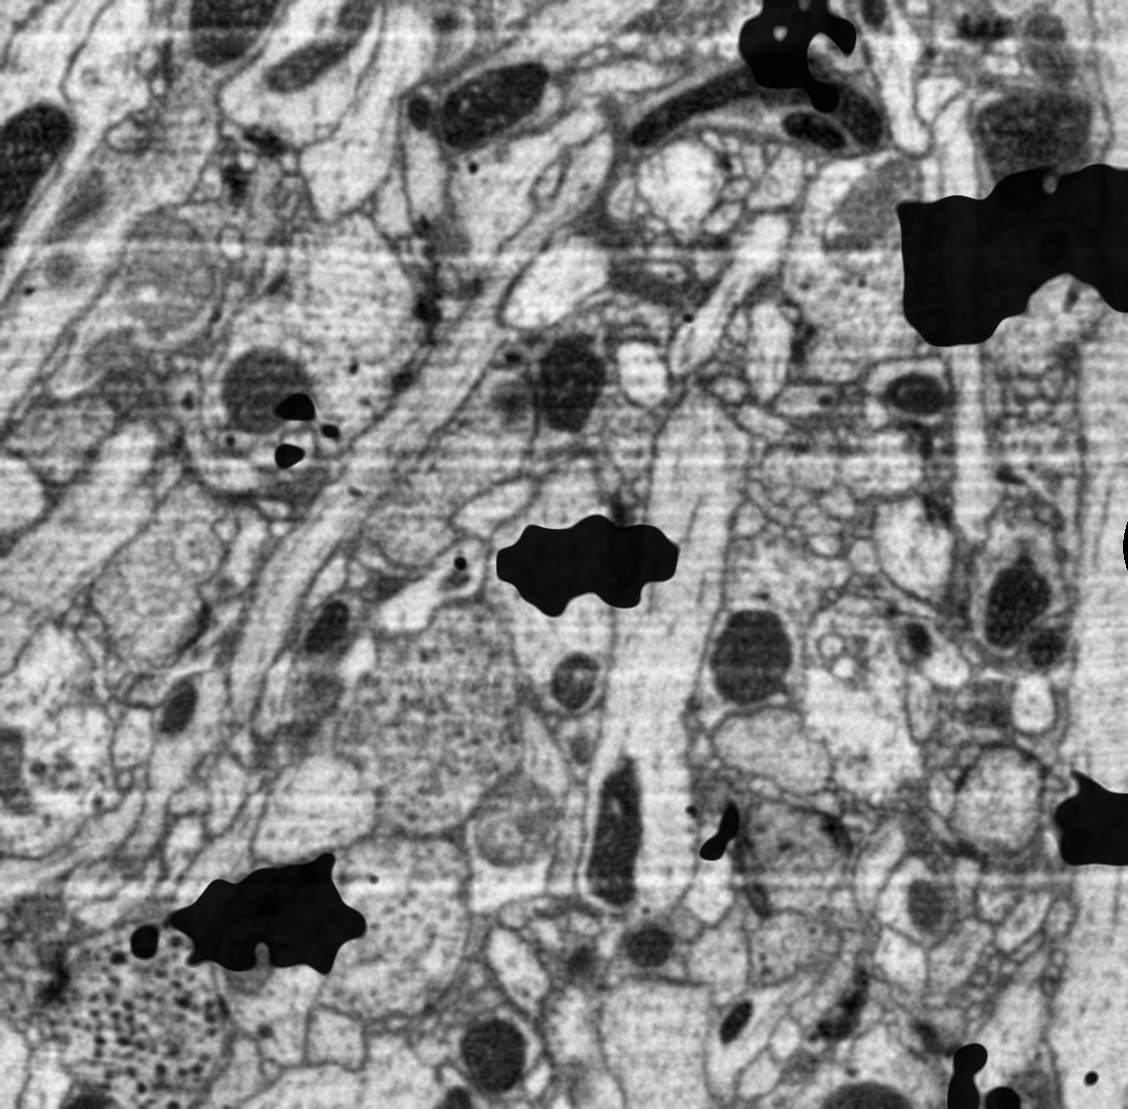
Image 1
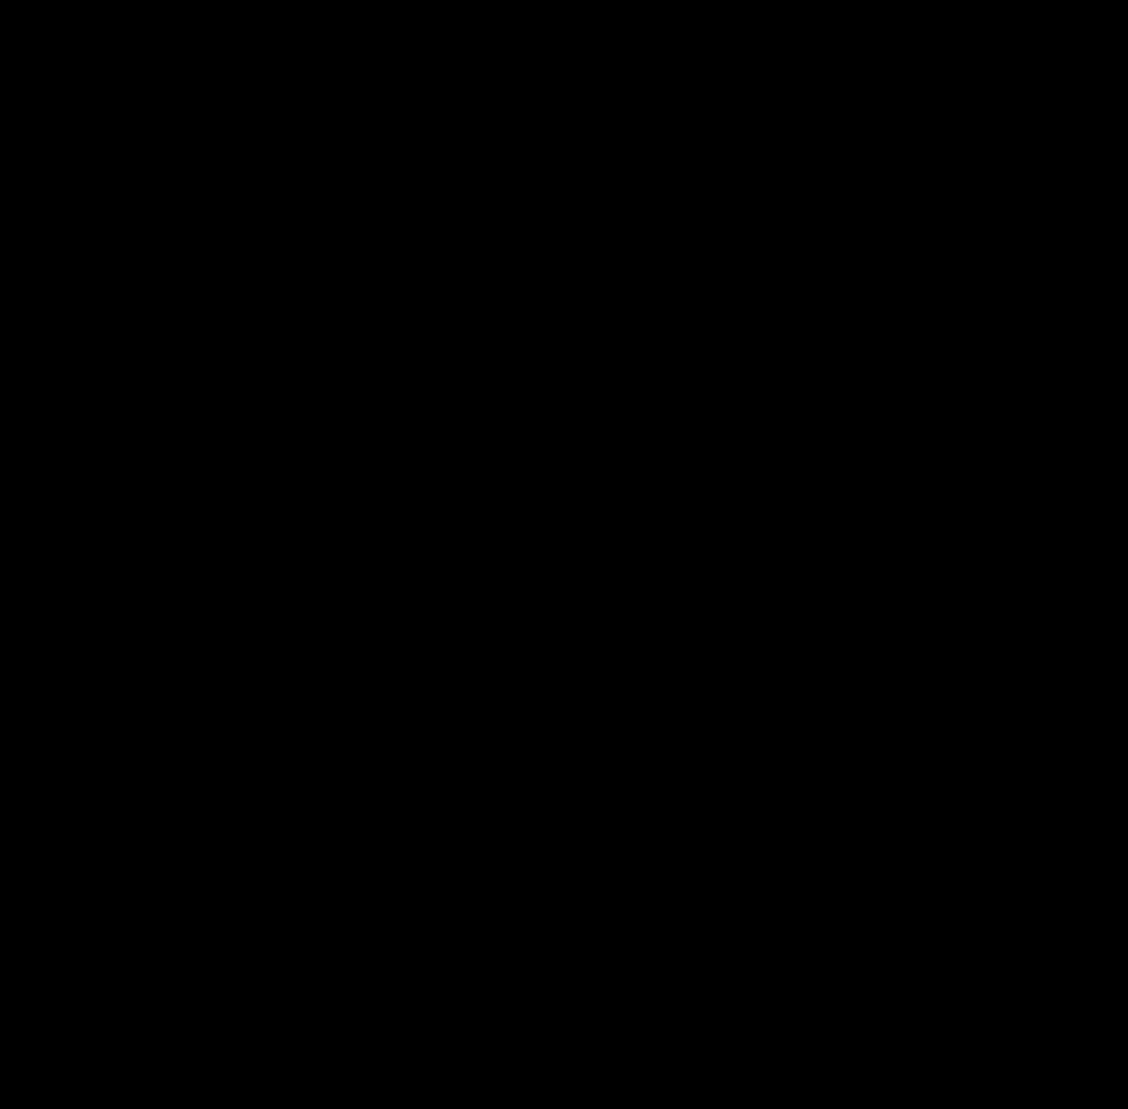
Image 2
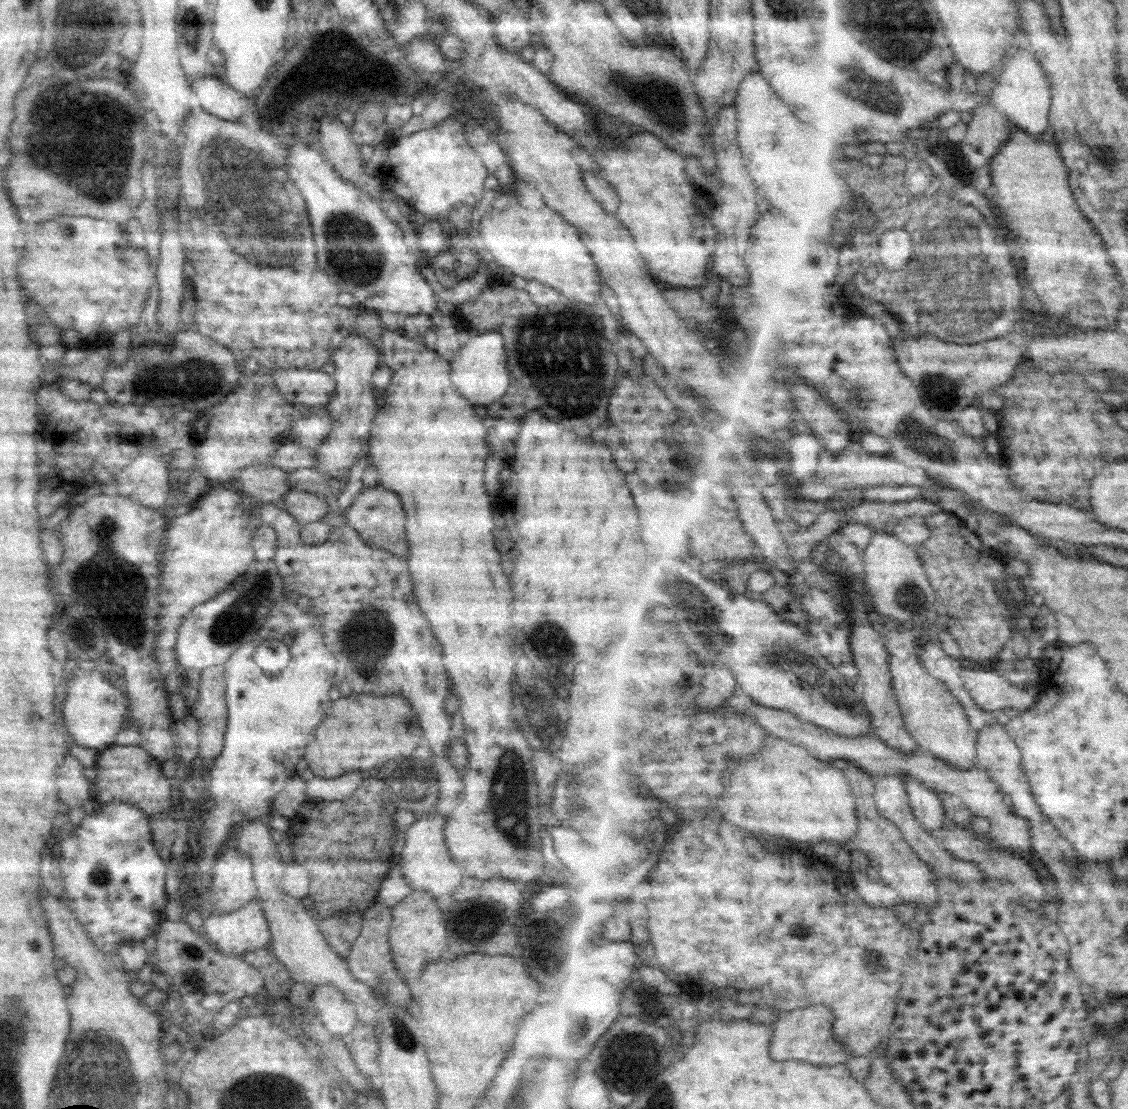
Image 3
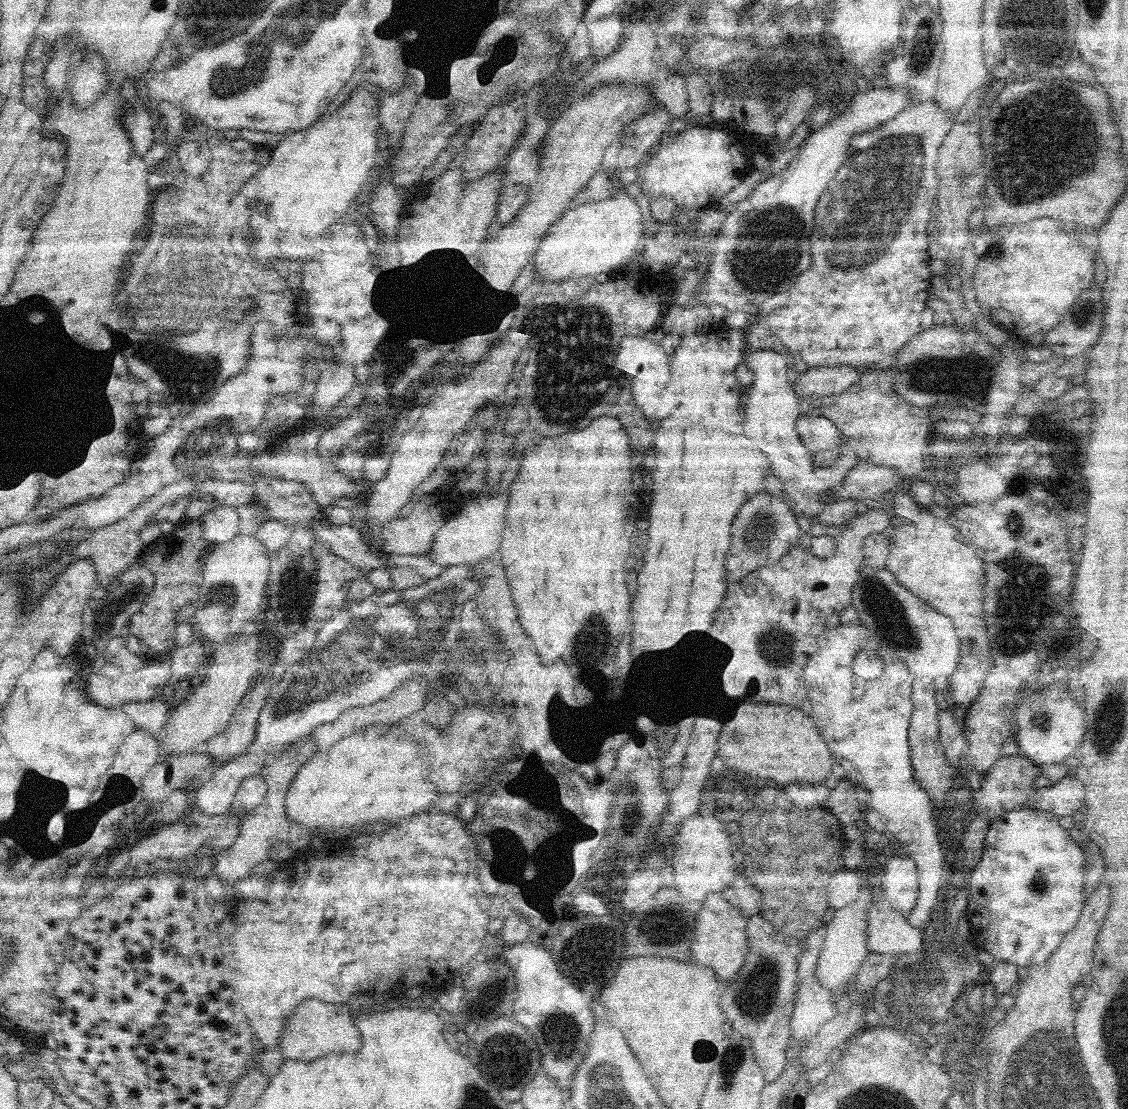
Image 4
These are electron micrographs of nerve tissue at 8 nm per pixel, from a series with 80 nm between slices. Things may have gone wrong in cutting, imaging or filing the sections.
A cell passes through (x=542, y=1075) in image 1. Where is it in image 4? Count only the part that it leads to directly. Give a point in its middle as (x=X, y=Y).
(x=543, y=1097)

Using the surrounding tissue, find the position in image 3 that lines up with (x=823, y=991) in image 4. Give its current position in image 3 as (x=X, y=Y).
(x=317, y=979)

